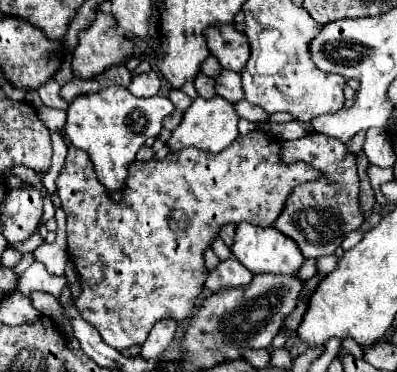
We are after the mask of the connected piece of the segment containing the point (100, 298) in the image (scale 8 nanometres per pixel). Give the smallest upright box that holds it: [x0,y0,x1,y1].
[56,132,318,350]

